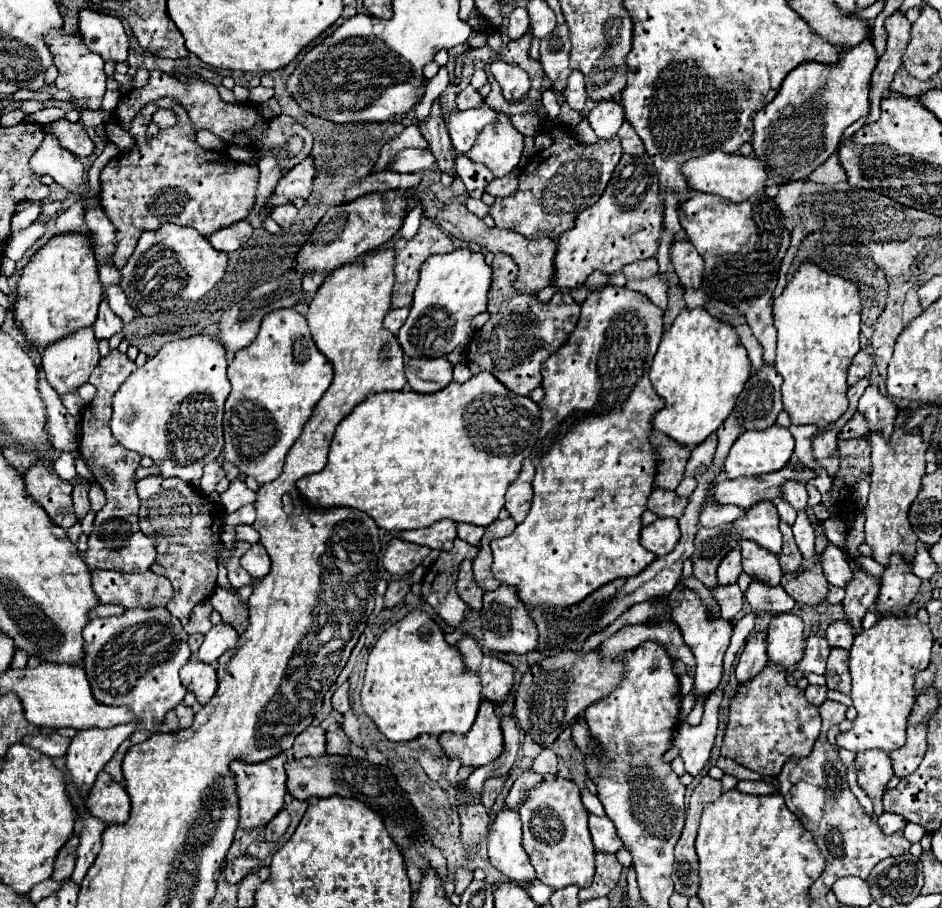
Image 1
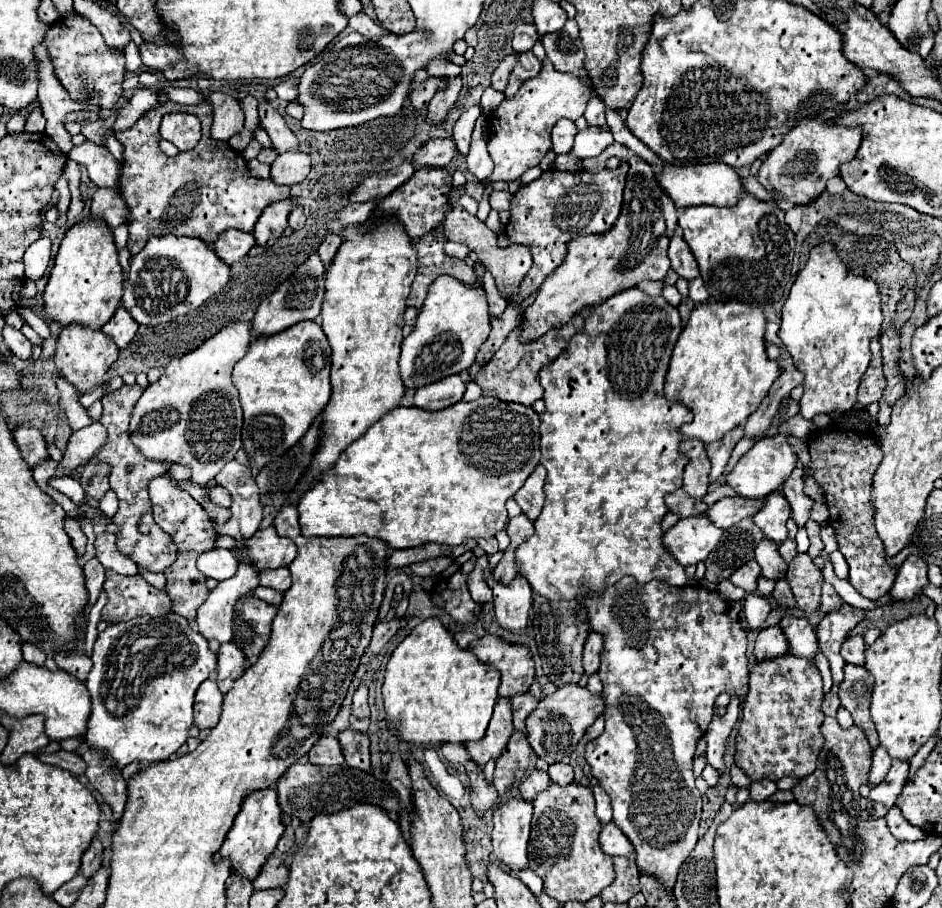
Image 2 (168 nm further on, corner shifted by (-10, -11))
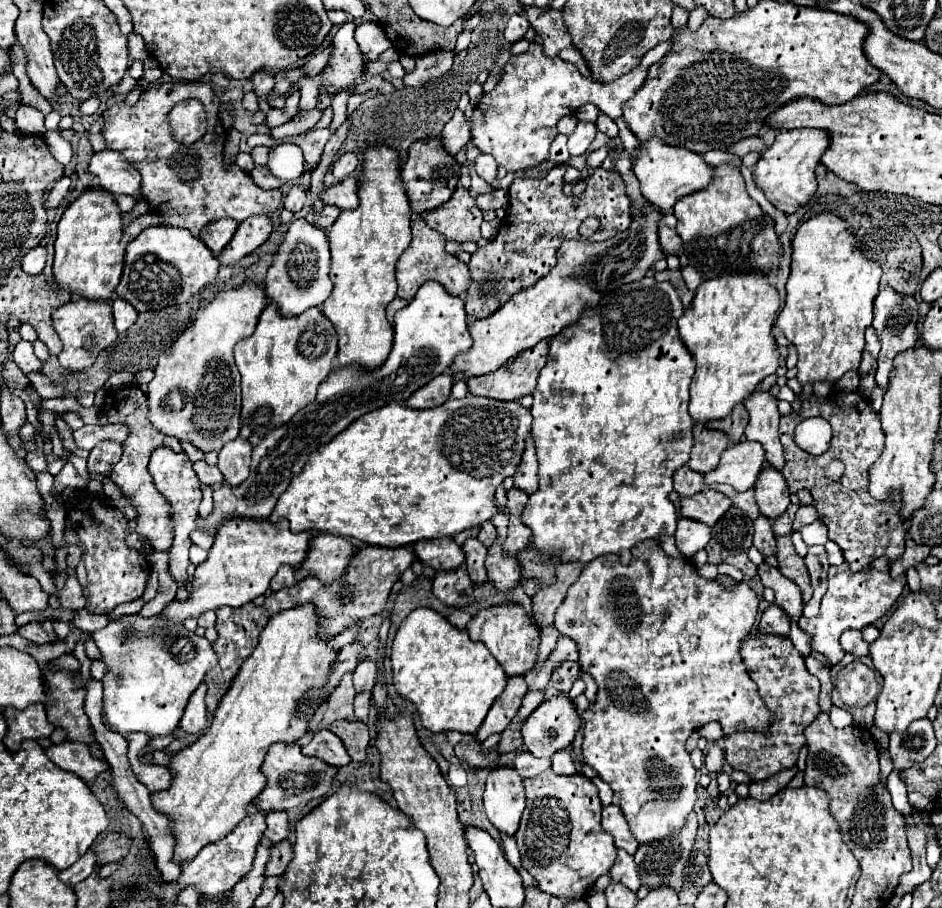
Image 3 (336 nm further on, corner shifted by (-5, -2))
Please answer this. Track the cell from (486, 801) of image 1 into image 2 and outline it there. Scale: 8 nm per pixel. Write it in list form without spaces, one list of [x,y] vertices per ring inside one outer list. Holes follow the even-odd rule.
[[[514,731],[508,745],[504,747],[502,755],[496,761],[496,771],[494,771],[494,785],[500,795],[508,791],[514,779],[520,779],[528,767],[528,759],[532,755],[532,749],[526,741],[526,733]]]

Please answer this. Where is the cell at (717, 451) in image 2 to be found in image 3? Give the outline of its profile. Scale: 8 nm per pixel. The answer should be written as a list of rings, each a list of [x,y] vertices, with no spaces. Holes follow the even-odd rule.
[[[741,404],[741,406],[735,406],[735,410],[733,410],[727,418],[721,418],[721,420],[715,420],[715,422],[707,422],[705,426],[707,426],[709,430],[719,430],[719,432],[723,432],[723,434],[729,438],[729,442],[735,444],[735,442],[741,440],[747,422],[749,422],[749,414],[747,414],[745,406]]]

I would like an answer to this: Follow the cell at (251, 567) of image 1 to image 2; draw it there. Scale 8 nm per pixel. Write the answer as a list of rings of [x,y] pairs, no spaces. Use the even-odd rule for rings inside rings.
[[[286,567],[276,569],[276,571],[264,571],[260,575],[260,585],[286,593],[290,589],[290,571]]]

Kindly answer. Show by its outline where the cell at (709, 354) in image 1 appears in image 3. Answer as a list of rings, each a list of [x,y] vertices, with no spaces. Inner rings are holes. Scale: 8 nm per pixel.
[[[761,274],[721,276],[705,280],[697,288],[691,306],[677,322],[681,342],[697,362],[689,402],[689,414],[695,422],[725,418],[755,392],[765,376],[777,372],[779,352],[771,336],[777,310],[779,294]]]

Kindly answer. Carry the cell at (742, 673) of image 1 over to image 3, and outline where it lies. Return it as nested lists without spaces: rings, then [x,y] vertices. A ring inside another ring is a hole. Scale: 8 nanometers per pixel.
[[[771,604],[763,616],[761,616],[761,622],[759,622],[759,628],[757,632],[759,634],[777,634],[777,636],[787,636],[789,634],[789,618],[787,614],[777,606],[777,604]]]

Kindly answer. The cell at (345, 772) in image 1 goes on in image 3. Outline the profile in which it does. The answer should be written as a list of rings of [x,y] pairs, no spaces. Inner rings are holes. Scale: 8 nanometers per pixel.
[[[273,744],[265,754],[265,762],[263,762],[261,770],[267,776],[267,786],[257,798],[257,808],[261,812],[289,810],[293,806],[307,804],[309,800],[323,798],[331,790],[333,778],[339,772],[339,768],[327,766],[327,762],[323,762],[319,758],[305,756],[297,744],[293,744],[293,746]]]

